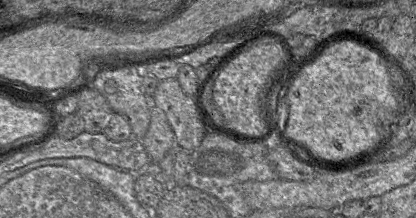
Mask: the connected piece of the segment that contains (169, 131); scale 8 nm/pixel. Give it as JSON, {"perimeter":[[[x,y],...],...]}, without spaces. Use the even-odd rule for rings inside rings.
{"perimeter":[[[152,106],[150,125],[141,140],[151,161],[159,163],[169,152],[177,150],[175,133],[169,124],[165,113]]]}

